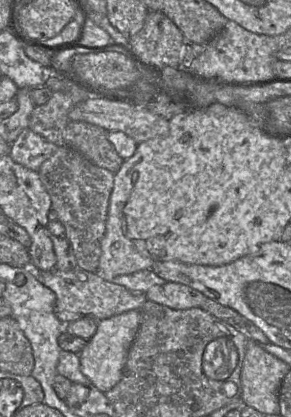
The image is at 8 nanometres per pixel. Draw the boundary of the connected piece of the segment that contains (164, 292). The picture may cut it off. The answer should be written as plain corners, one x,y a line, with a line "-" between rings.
166,281
162,285
154,285
146,292
148,300
168,306
175,310
201,307
206,296
187,285

